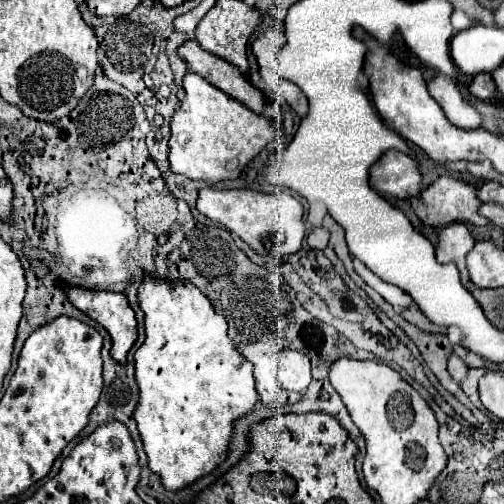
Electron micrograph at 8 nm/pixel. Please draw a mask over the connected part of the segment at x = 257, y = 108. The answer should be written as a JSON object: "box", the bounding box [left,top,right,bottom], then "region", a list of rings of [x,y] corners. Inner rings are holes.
{"box":[179,40,265,114],"region":[[[195,40],[185,42],[179,48],[179,54],[181,54],[183,60],[187,60],[191,72],[203,76],[207,82],[215,84],[225,94],[229,94],[235,100],[243,102],[253,112],[263,114],[263,110],[265,110],[263,92],[259,88],[255,88],[233,64],[229,64],[223,58],[217,58],[217,56],[205,52]]]}

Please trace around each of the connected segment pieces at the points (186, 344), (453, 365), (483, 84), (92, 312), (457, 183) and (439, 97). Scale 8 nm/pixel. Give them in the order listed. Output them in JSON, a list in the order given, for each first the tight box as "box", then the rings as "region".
[{"box":[135,276,257,492],"region":[[[145,276],[139,286],[139,304],[145,312],[145,344],[135,352],[135,380],[141,396],[135,408],[137,430],[147,454],[147,466],[161,478],[161,484],[179,492],[201,476],[211,474],[229,454],[235,420],[253,412],[257,390],[253,364],[247,362],[227,336],[225,318],[213,310],[211,302],[191,282],[165,282]]]},{"box":[447,356,467,382],"region":[[[449,356],[449,360],[447,360],[447,370],[449,370],[449,374],[451,374],[457,382],[461,382],[461,380],[467,376],[467,366],[465,366],[465,362],[463,362],[459,356]]]},{"box":[469,72,495,100],"region":[[[487,72],[477,74],[477,76],[473,78],[469,90],[471,90],[471,94],[477,96],[479,100],[489,100],[489,98],[495,94],[495,84],[493,84],[491,74],[487,74]]]},{"box":[67,286,137,364],"region":[[[71,286],[67,290],[67,296],[71,300],[73,306],[77,306],[81,312],[85,312],[89,318],[93,318],[95,322],[99,322],[111,336],[111,356],[119,362],[119,364],[127,364],[127,354],[133,348],[135,340],[137,340],[137,320],[135,320],[135,312],[127,302],[127,296],[123,292],[105,292],[105,290],[85,290],[85,288],[75,288]]]},{"box":[415,176,487,228],"region":[[[441,176],[431,186],[419,192],[419,200],[415,200],[415,214],[433,228],[443,228],[451,222],[471,222],[471,224],[487,224],[479,216],[481,200],[477,198],[475,186],[455,178]]]},{"box":[429,76,481,128],"region":[[[435,76],[433,80],[429,80],[429,92],[431,96],[439,102],[439,106],[445,110],[447,118],[459,126],[459,128],[481,128],[481,114],[467,104],[461,98],[461,92],[457,90],[457,84],[453,78],[447,76]]]}]

